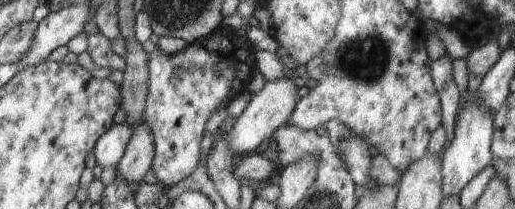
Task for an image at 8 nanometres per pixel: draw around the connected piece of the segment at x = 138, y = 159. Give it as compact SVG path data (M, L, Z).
M139 122L132 127L132 136L126 146L125 154L119 160L116 170L127 184L143 182L145 174L152 168L155 158L153 134L147 122Z

